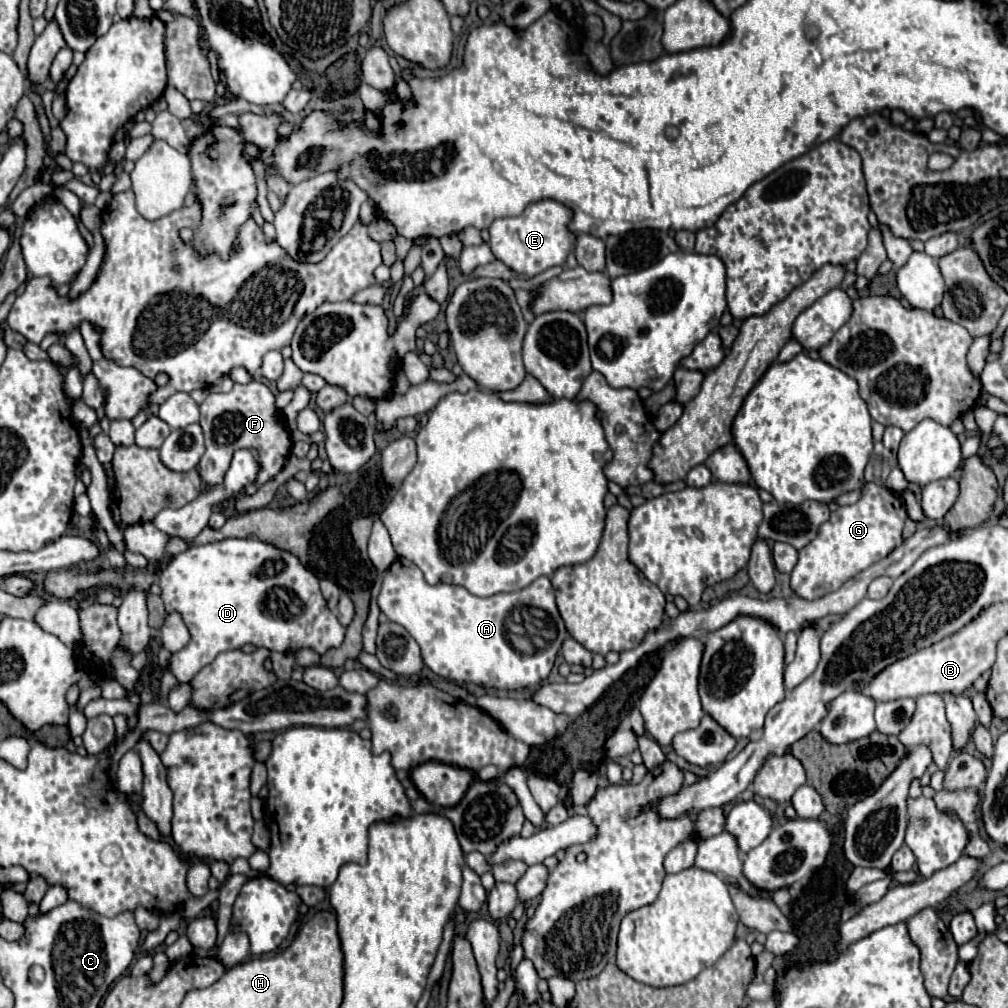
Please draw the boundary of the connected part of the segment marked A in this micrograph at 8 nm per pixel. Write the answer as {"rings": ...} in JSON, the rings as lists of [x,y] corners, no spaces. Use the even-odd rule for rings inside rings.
{"rings":[[[397,557],[385,571],[377,603],[389,621],[403,625],[419,643],[423,663],[455,683],[485,683],[497,689],[539,687],[567,637],[549,577],[539,577],[521,591],[475,597],[461,585],[429,585],[417,565]]]}

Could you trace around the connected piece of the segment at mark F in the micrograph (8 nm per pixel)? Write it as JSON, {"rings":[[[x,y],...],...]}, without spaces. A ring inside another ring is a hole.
{"rings":[[[249,381],[245,385],[235,383],[235,387],[229,393],[209,393],[207,399],[201,403],[201,427],[205,433],[207,451],[199,461],[199,469],[201,469],[201,479],[207,485],[221,483],[221,477],[225,475],[225,469],[229,467],[235,449],[253,447],[259,451],[261,457],[259,479],[255,485],[245,487],[243,495],[255,493],[263,483],[275,477],[283,469],[291,451],[291,439],[287,427],[281,423],[277,415],[275,395],[259,381]]]}

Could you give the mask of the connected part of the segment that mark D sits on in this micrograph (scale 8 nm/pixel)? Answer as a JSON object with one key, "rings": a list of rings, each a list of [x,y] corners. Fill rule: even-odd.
{"rings":[[[229,539],[191,547],[171,559],[171,563],[161,571],[159,587],[165,611],[177,611],[191,635],[189,643],[181,651],[173,653],[169,661],[171,673],[179,681],[191,681],[217,657],[217,653],[241,649],[247,643],[269,651],[289,651],[289,647],[291,651],[299,651],[303,647],[311,647],[323,655],[327,649],[339,647],[345,637],[345,627],[325,605],[317,577],[313,577],[313,573],[309,573],[291,553],[265,545],[257,539]]]}

